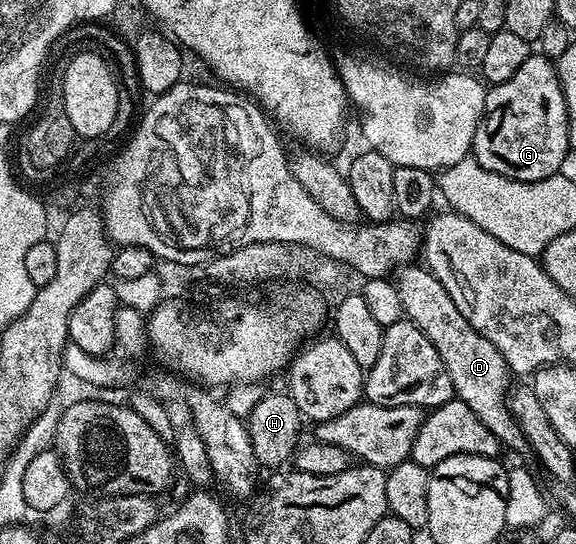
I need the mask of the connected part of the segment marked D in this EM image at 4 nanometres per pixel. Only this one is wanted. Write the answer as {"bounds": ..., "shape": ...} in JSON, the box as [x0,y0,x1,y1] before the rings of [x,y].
{"bounds":[394,265,531,459],"shape":[[[416,265],[398,266],[394,271],[404,318],[413,322],[426,336],[426,340],[438,348],[438,356],[442,356],[442,364],[446,364],[446,372],[450,372],[453,395],[473,410],[477,419],[497,437],[501,447],[531,459],[530,440],[526,440],[518,420],[512,418],[510,408],[506,405],[510,393],[510,371],[502,352],[498,352],[498,348],[494,348],[486,336],[479,334],[470,320],[462,316],[462,312],[458,312],[458,304],[450,300],[450,292],[446,292],[431,270]]]}

